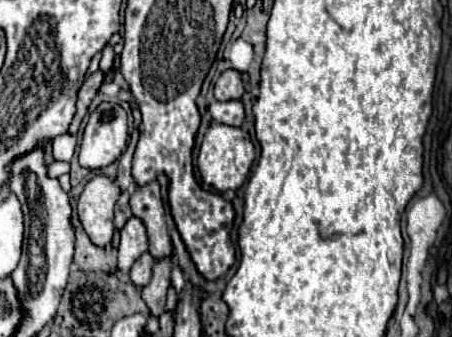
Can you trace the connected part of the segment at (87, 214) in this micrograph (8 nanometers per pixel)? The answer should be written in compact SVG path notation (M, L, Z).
M104 175L90 179L78 197L78 219L98 247L106 247L114 235L114 205L120 197L116 183Z

